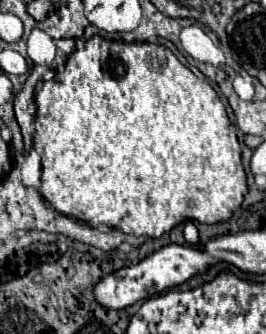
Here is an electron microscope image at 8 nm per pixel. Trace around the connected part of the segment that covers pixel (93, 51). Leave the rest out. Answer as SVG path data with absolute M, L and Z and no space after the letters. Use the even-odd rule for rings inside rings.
M98 35L86 41L86 45L74 51L66 63L66 69L52 81L44 81L42 89L36 93L36 131L33 135L33 149L42 159L42 177L40 177L40 195L60 213L86 221L92 227L108 225L132 235L162 237L178 223L190 219L200 223L220 223L228 221L234 211L242 205L244 195L248 193L246 171L240 161L240 143L236 137L236 127L230 123L226 109L218 93L208 85L208 81L198 79L188 67L184 67L176 55L156 43L124 43L124 41L106 41Z

